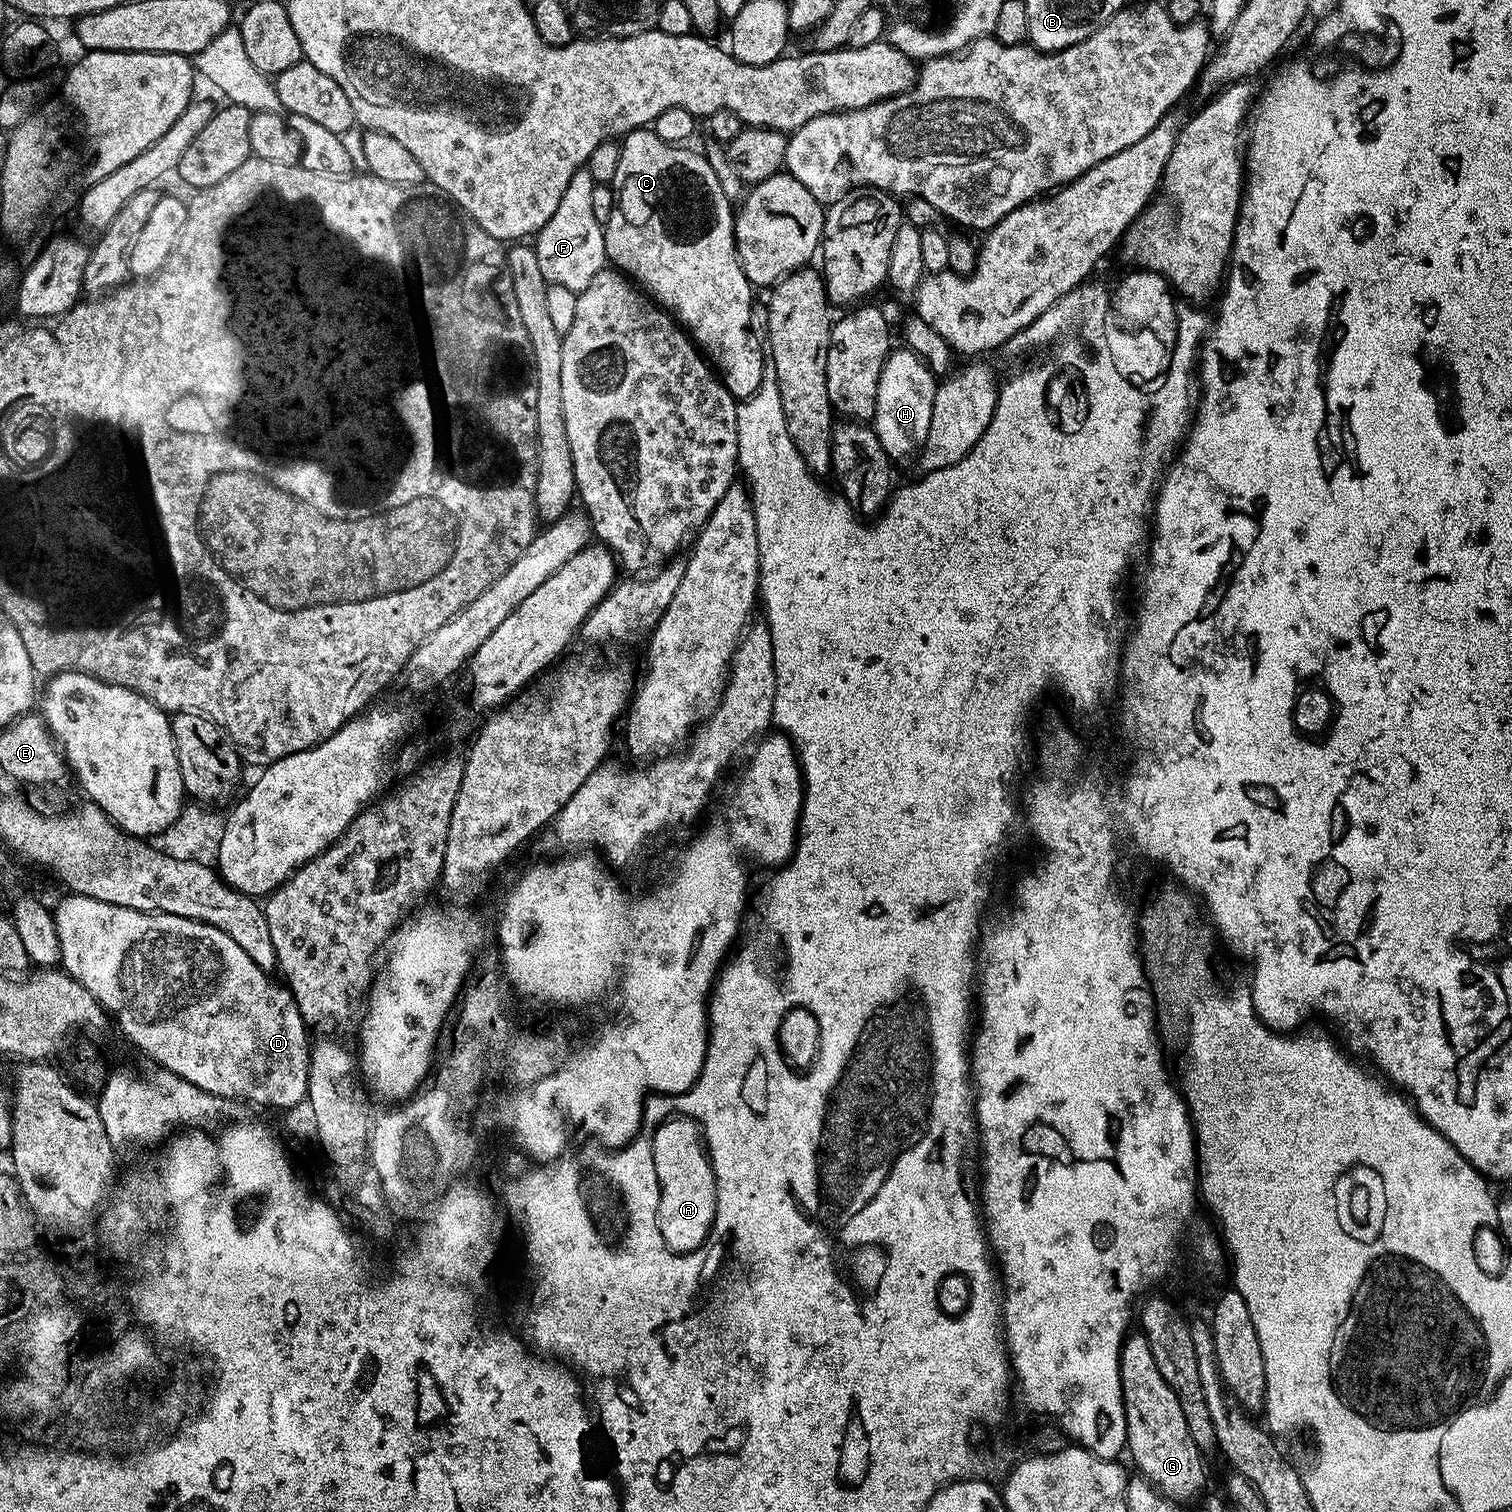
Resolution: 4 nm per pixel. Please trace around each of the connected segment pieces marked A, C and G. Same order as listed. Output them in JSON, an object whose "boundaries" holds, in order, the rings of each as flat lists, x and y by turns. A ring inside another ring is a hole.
{"boundaries":[[[669,1117,652,1135,651,1158,653,1179,657,1186,656,1221,664,1244,671,1252,684,1255,703,1247,707,1241,713,1219,716,1217,716,1179,712,1163,703,1145,699,1124,692,1117]],[[648,126,636,128,623,137,620,144,620,157,618,158,618,170,612,179,611,189,616,194,616,205,610,214,608,223,604,225,604,241,606,242,607,263,613,269,619,270,635,282,651,299,655,300,661,308,667,310,687,331,691,339,698,345,701,353,714,365,724,385,728,387,728,393,735,396,737,401,747,400,748,397,760,389,760,383,764,377,766,367,766,348,756,337,756,332,748,328,752,324,752,292,754,286,746,278,742,270,740,260,736,256,736,229,734,227,734,204,728,201,728,196,724,193,724,184,720,181,718,173,712,169,712,164,704,156,699,156,696,152,691,152,688,146,679,144,668,144,658,134]],[[1139,1330,1124,1337,1124,1345,1120,1348,1120,1381,1128,1431,1126,1452,1136,1463,1135,1471,1171,1501,1195,1501,1205,1491,1206,1459,1198,1446,1194,1446,1182,1406,1178,1406,1174,1390,1166,1386,1166,1378,1158,1371,1154,1354,1150,1354,1150,1342,1146,1342,1144,1333]]]}

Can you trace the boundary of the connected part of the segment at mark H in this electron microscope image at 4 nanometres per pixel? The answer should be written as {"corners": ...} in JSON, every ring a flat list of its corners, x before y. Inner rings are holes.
{"corners":[[900,346,889,352,878,380,876,412,870,421,889,460,899,462,907,456,915,457,924,447,930,434,930,414,934,414,937,383,937,377,911,348]]}

